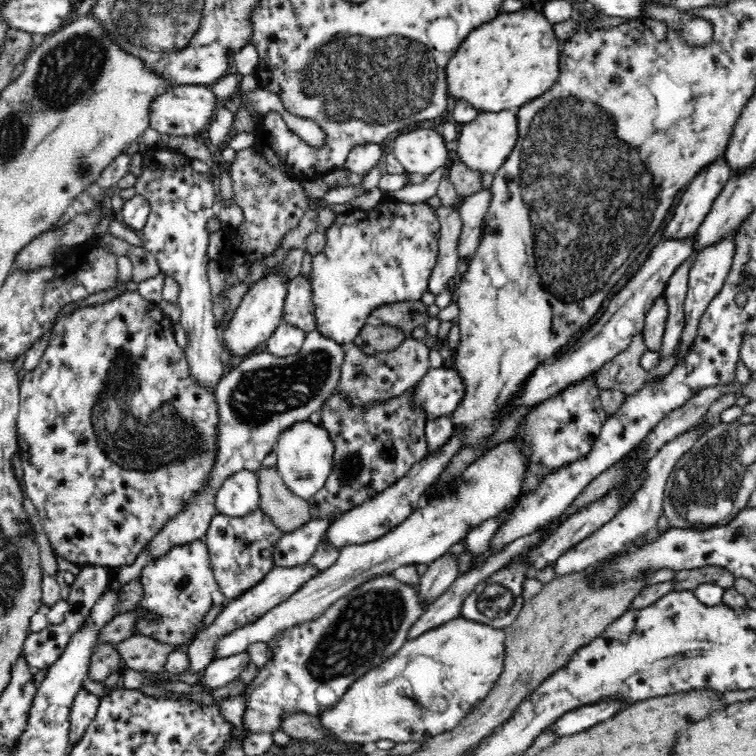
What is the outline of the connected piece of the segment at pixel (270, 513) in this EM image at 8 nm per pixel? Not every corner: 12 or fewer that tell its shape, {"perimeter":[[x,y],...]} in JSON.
{"perimeter":[[276,468],[259,475],[260,506],[284,535],[310,522],[307,500]]}

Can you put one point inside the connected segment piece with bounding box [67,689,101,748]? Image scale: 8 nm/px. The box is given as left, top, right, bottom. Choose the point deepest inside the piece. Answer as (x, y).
(84, 708)

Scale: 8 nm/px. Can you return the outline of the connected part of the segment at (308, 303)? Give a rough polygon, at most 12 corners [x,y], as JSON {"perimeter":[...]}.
{"perimeter":[[288,284],[280,324],[316,329],[311,284]]}

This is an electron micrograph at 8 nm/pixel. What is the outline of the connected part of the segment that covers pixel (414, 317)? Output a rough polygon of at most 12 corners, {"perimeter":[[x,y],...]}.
{"perimeter":[[418,300],[381,304],[369,312],[406,332],[426,322]]}

